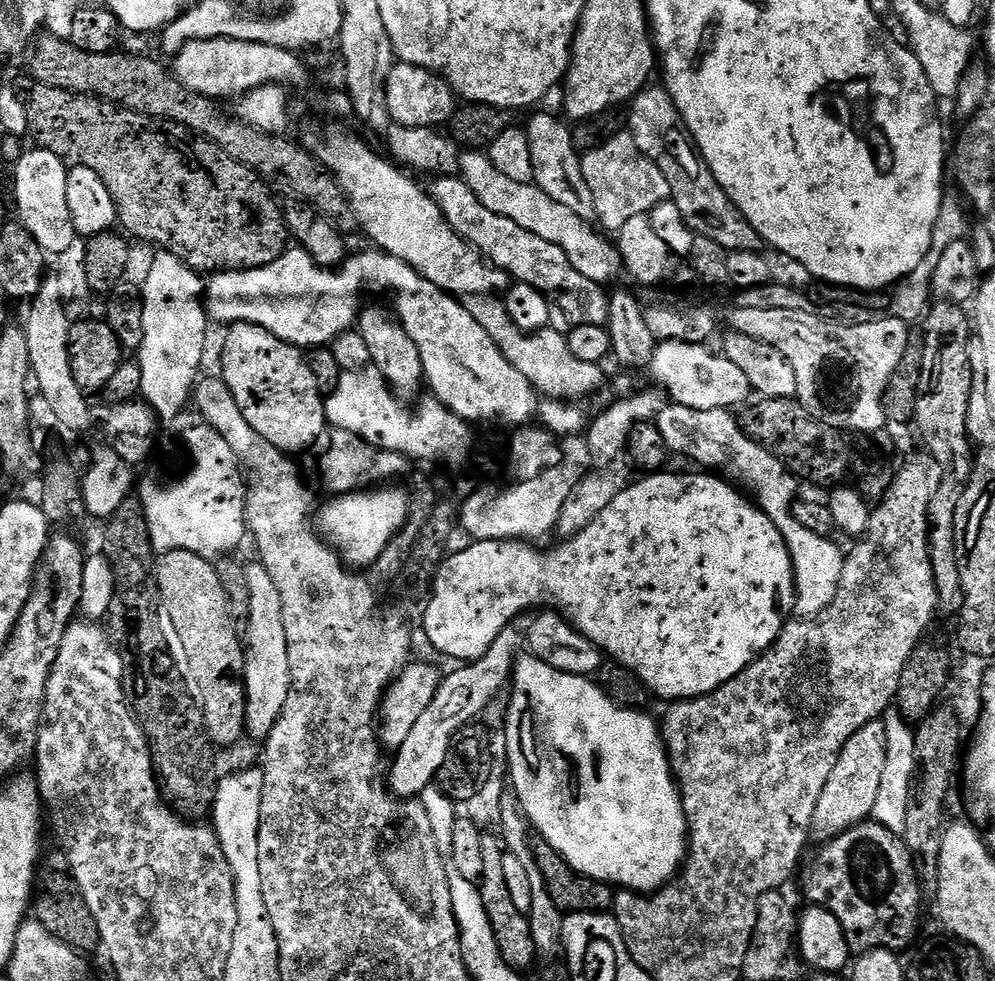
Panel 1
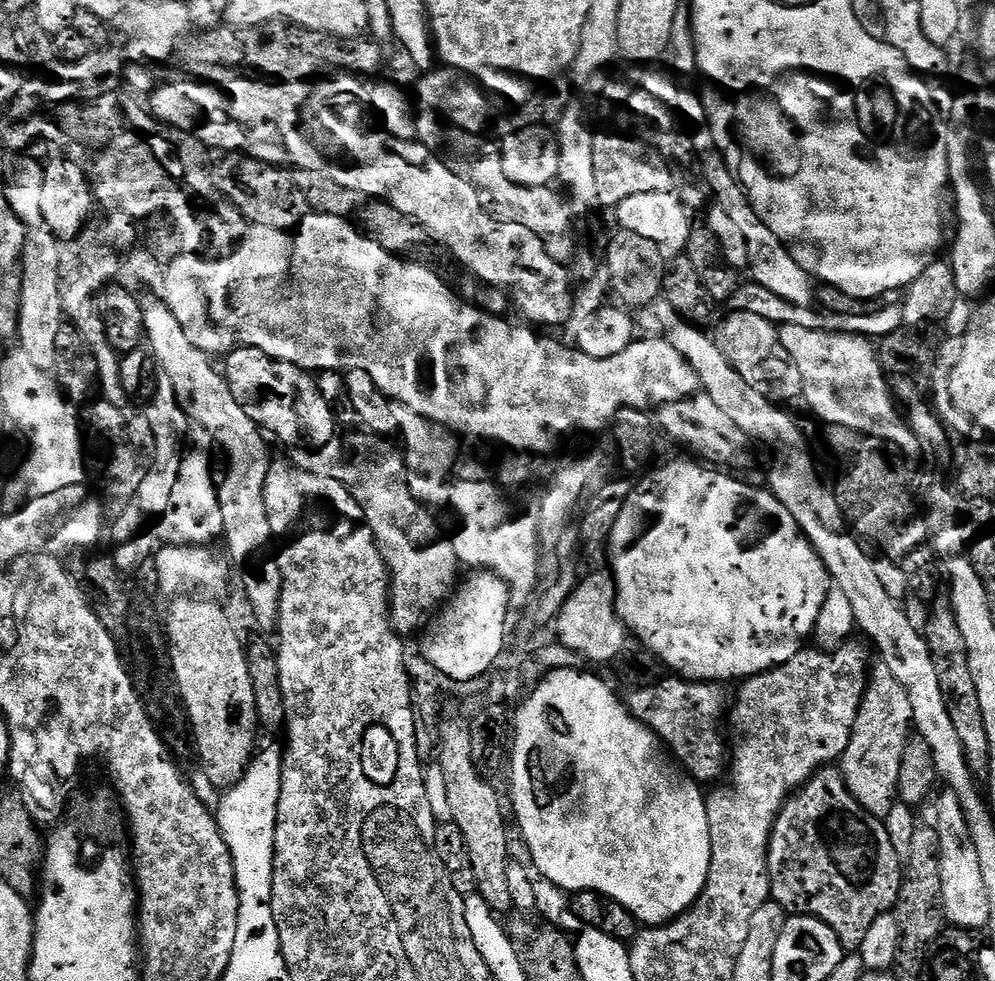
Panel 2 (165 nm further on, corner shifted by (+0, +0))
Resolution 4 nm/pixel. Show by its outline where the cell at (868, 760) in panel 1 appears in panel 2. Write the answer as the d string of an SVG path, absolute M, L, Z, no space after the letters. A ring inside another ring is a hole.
M883 662L873 663L868 674L864 701L850 734L850 742L838 761L850 794L871 816L886 818L892 805L897 803L898 770L902 770L902 754L908 745L908 737L913 732L910 694L906 694L898 678L890 674L890 666Z

